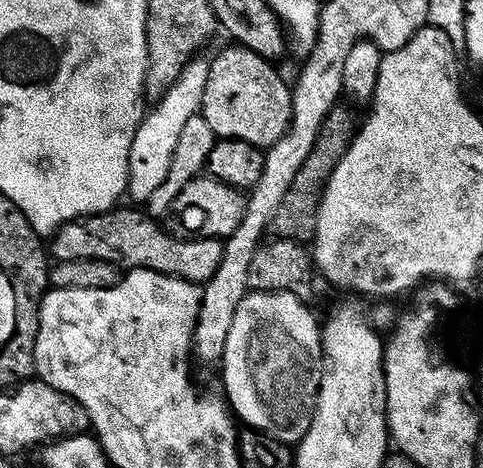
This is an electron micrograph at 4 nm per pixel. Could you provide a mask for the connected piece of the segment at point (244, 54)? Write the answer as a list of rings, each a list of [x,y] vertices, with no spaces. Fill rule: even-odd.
[[[228,45],[208,64],[206,93],[202,93],[200,113],[217,139],[237,139],[267,149],[282,137],[292,120],[292,89],[275,71],[273,64],[249,47]]]

